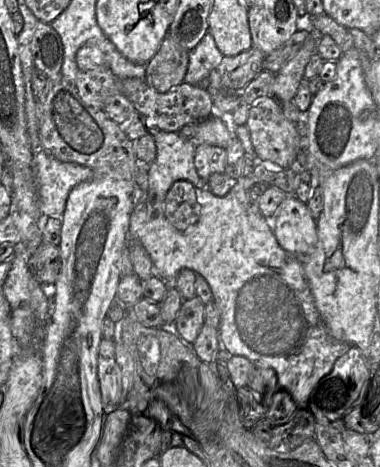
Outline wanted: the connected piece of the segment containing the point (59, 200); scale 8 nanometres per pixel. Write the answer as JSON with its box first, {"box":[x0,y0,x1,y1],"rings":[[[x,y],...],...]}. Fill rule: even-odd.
{"box":[33,150,97,219],"rings":[[[35,150],[33,166],[39,210],[48,217],[60,219],[70,191],[97,176],[91,168],[59,161],[44,150]]]}

